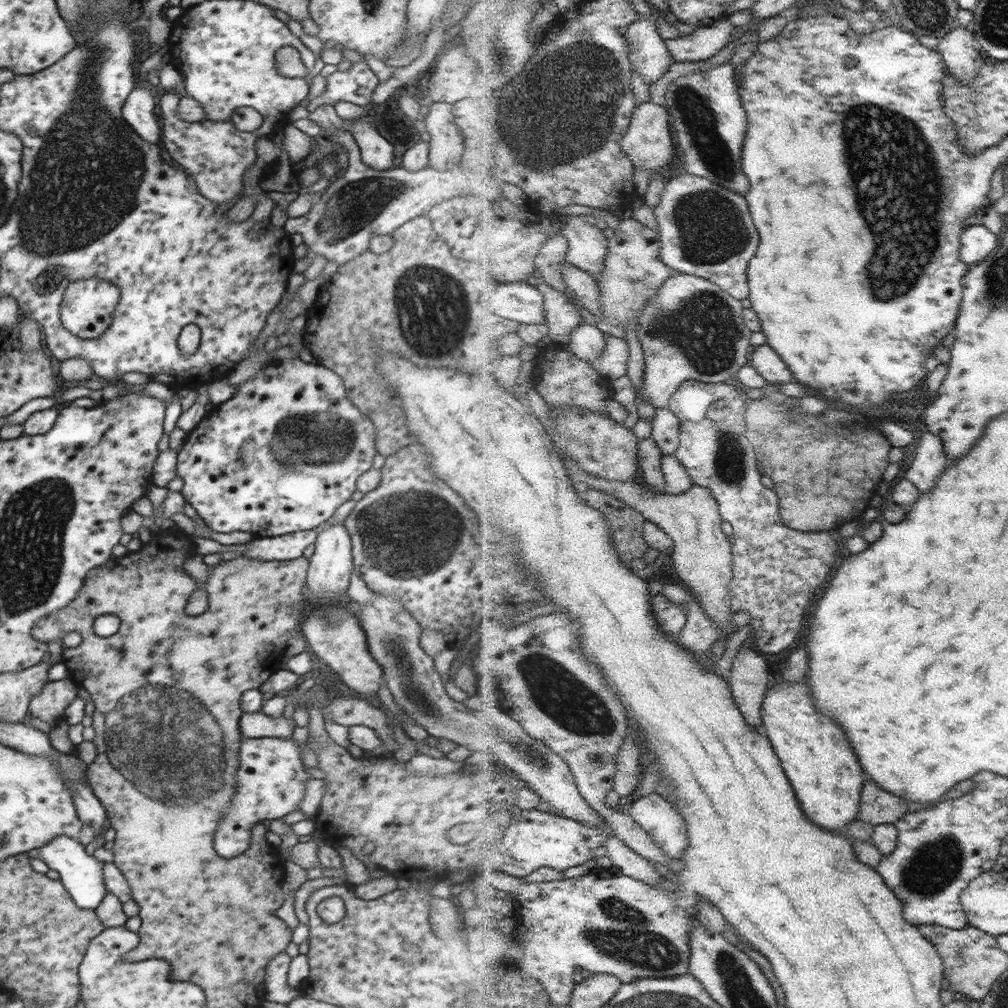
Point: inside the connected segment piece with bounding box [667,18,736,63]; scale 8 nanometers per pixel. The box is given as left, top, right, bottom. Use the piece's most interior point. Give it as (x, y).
(706, 42)

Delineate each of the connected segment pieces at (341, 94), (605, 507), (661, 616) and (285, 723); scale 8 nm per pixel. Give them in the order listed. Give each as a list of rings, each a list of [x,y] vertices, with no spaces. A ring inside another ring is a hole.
[[[366,61],[351,63],[348,69],[338,70],[326,77],[326,88],[310,102],[309,108],[336,102],[353,102],[366,105],[372,100],[372,93],[379,80]]]
[[[589,487],[583,496],[594,508],[602,510],[608,522],[612,524],[612,530],[619,540],[617,546],[625,563],[630,565],[632,560],[643,558],[644,554],[650,550],[645,537],[645,526],[648,520],[643,512],[628,505],[617,495],[597,488]]]
[[[659,593],[652,599],[652,608],[656,610],[656,618],[660,620],[664,632],[668,632],[679,641],[681,632],[688,623],[688,610],[685,604],[676,604],[666,594]]]
[[[246,712],[239,721],[241,734],[246,739],[273,737],[287,740],[292,738],[296,724],[286,718],[269,718],[260,712]]]

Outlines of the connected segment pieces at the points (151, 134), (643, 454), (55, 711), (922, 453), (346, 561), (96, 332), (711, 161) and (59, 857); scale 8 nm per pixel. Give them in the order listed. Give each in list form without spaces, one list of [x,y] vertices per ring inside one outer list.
[[[136,86],[123,104],[122,116],[142,140],[157,145],[161,142],[162,129],[154,116],[154,110],[156,110],[156,100],[150,88]]]
[[[654,437],[640,441],[639,453],[642,460],[641,470],[643,478],[647,484],[658,488],[660,492],[666,493],[668,488],[665,470],[663,469],[663,460],[665,454],[660,444],[654,440]]]
[[[70,678],[49,681],[44,684],[42,692],[32,696],[28,716],[38,717],[51,728],[58,725],[64,721],[64,710],[77,697],[77,691],[76,684]]]
[[[930,431],[924,432],[917,448],[917,455],[905,478],[916,483],[922,494],[926,494],[936,486],[940,474],[946,468],[946,460],[948,456],[943,438]]]
[[[344,523],[330,525],[318,533],[315,540],[315,551],[309,558],[307,570],[307,596],[315,598],[318,603],[336,603],[348,601],[347,590],[353,571],[353,554],[351,553],[351,538]]]
[[[98,278],[76,280],[68,285],[69,288],[63,295],[59,314],[64,328],[80,338],[100,337],[112,323],[112,317],[114,317],[114,311],[116,311],[120,299],[119,289],[114,287],[112,282],[98,280]]]
[[[726,62],[712,70],[698,70],[672,82],[668,92],[668,108],[677,130],[679,146],[684,151],[688,170],[730,188],[748,194],[752,190],[744,168],[744,144],[748,134],[748,114],[736,84],[736,63]]]
[[[70,836],[56,837],[49,844],[40,848],[39,858],[46,862],[50,869],[59,872],[60,881],[78,907],[94,911],[107,892],[106,883],[104,883],[104,871],[102,871],[104,863],[89,855],[77,838],[72,839]]]

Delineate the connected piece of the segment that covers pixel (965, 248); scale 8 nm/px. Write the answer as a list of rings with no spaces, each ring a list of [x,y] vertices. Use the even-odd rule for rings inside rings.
[[[979,222],[972,224],[964,229],[962,239],[962,260],[968,266],[969,264],[978,264],[987,259],[996,249],[998,236],[992,234],[988,228],[985,228]]]

